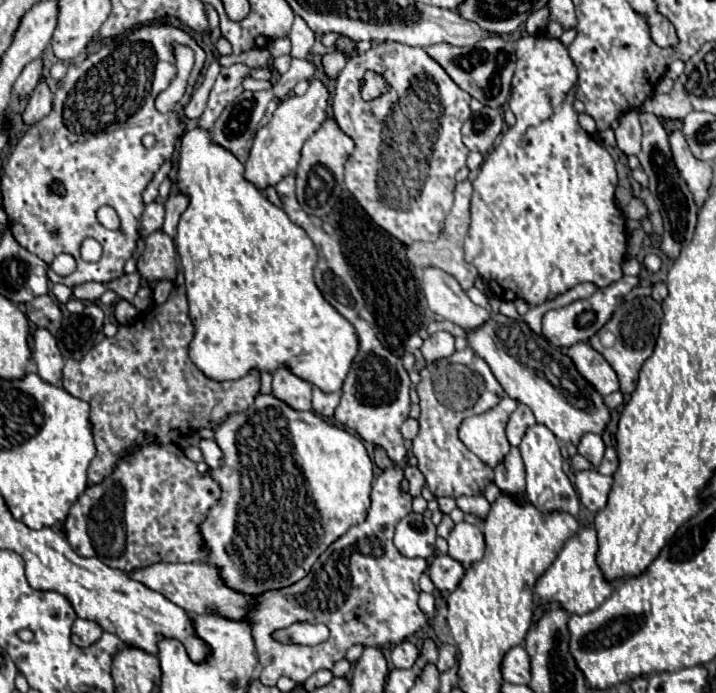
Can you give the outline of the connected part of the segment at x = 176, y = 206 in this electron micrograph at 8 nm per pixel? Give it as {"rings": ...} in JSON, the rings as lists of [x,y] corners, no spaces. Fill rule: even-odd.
{"rings":[[[174,192],[174,194],[170,194],[170,198],[166,200],[164,206],[166,206],[166,220],[164,220],[162,230],[170,238],[174,238],[176,236],[176,226],[178,226],[178,220],[180,220],[180,214],[184,212],[184,208],[188,208],[188,196]]]}

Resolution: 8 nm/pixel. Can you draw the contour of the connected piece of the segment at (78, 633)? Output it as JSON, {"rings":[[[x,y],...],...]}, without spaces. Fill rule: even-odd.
{"rings":[[[76,618],[74,624],[72,624],[72,642],[76,646],[90,646],[94,644],[98,638],[102,636],[102,628],[92,622],[92,620],[82,620],[82,618]]]}

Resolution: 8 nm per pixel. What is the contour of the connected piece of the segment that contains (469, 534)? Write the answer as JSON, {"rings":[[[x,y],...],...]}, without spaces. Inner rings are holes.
{"rings":[[[460,522],[448,536],[448,556],[460,562],[464,568],[476,564],[476,560],[484,558],[484,534],[478,526]]]}

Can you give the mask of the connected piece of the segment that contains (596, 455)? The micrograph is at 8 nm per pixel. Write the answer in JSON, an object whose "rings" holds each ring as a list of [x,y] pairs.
{"rings":[[[592,432],[584,434],[580,438],[580,444],[578,444],[578,454],[582,454],[594,466],[598,466],[602,456],[604,456],[604,442],[602,442],[602,438],[598,434],[592,434]]]}

